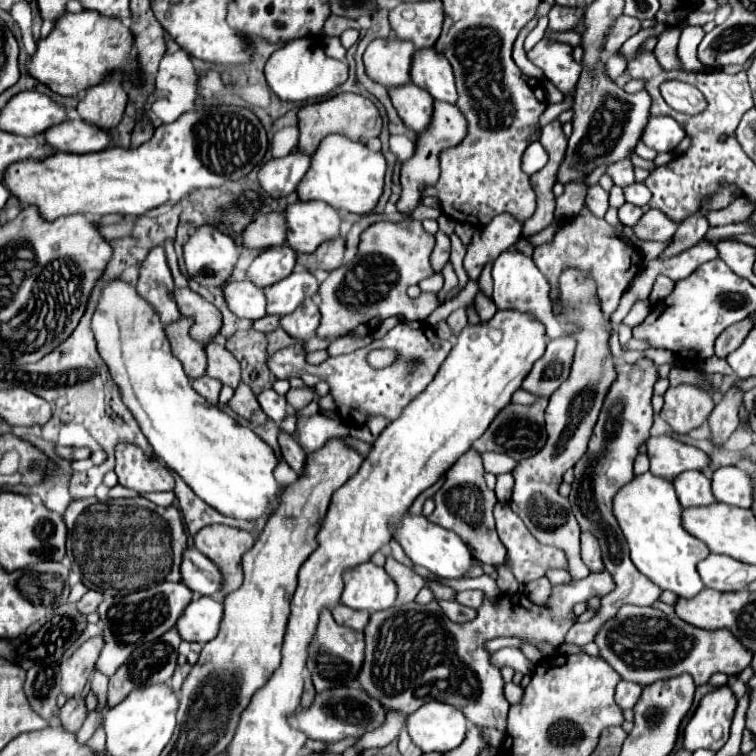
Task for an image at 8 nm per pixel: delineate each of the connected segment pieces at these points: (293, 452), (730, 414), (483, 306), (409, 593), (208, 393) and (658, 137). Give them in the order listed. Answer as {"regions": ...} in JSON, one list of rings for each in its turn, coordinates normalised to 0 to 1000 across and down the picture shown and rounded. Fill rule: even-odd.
{"regions":[[[[370,573],[368,586],[370,586],[370,594],[373,594],[376,610],[392,623],[392,628],[399,628],[402,618],[405,618],[405,599],[402,599],[402,594],[394,589],[394,583],[386,575],[378,575],[378,573]]],[[[966,512],[963,520],[958,520],[955,530],[944,538],[939,546],[937,562],[942,567],[942,583],[947,589],[955,589],[963,583],[963,578],[974,570],[976,565],[976,538],[981,533],[981,517],[974,512]]],[[[632,385],[630,393],[627,393],[627,409],[630,409],[630,414],[635,417],[638,425],[651,422],[653,414],[656,414],[656,403],[653,403],[653,401],[648,398],[648,393],[643,393],[638,385]]],[[[513,737],[508,751],[522,769],[526,779],[525,794],[532,798],[548,795],[548,790],[563,774],[563,769],[556,761],[550,761],[542,750],[528,745],[520,737]]],[[[267,496],[262,501],[254,504],[254,512],[267,522],[272,525],[278,533],[288,533],[288,520],[291,520],[291,512],[294,507],[288,507],[288,501],[278,501],[275,496]]],[[[860,155],[857,165],[852,168],[852,189],[870,202],[892,200],[894,192],[907,181],[905,171],[889,155]]]]}

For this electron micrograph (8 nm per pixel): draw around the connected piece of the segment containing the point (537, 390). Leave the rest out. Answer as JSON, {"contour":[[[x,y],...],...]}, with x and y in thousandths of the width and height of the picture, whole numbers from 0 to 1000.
{"contour":[[[751,446],[728,451],[722,467],[706,480],[704,491],[690,504],[690,515],[709,525],[728,525],[754,493],[759,459],[762,451]]]}

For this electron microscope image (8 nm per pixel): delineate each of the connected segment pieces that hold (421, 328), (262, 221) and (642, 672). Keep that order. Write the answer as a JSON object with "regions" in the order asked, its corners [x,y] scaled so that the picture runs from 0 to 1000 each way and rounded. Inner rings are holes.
{"regions":[[[[532,425],[505,448],[492,451],[487,459],[471,462],[458,470],[434,472],[423,483],[407,483],[402,475],[399,454],[370,462],[365,470],[354,475],[354,485],[365,501],[386,501],[397,499],[407,512],[415,512],[423,504],[437,509],[437,522],[442,525],[450,554],[458,562],[484,562],[484,557],[495,549],[505,549],[511,554],[524,554],[532,538],[542,533],[579,493],[579,485],[595,467],[598,454],[579,448],[574,433],[563,425]],[[492,462],[521,462],[524,478],[511,488],[492,488],[484,483],[484,470]]],[[[368,279],[339,287],[339,292],[333,292],[323,306],[323,321],[333,329],[376,324],[378,321],[376,316],[378,316],[378,287],[376,282]]],[[[823,800],[812,819],[804,819],[786,851],[799,874],[804,874],[825,901],[839,901],[849,909],[873,898],[886,898],[910,890],[921,909],[937,903],[944,890],[974,893],[995,874],[995,864],[981,856],[966,835],[931,835],[905,824],[897,816],[884,816],[865,803]]]]}

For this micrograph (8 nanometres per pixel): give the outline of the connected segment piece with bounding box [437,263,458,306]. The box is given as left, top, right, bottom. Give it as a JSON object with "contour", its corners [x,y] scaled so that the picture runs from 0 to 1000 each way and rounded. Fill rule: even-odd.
{"contour":[[[590,348],[590,353],[585,356],[585,364],[587,364],[587,377],[578,389],[581,405],[590,398],[590,390],[601,381],[601,377],[606,377],[606,368],[603,361],[601,361],[601,356],[598,356],[598,351],[595,351],[595,348]]]}

